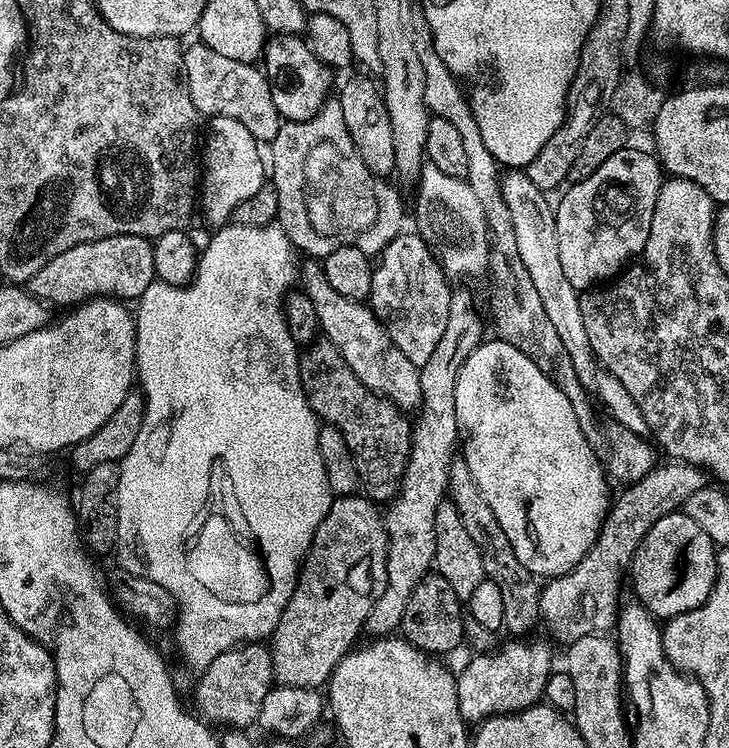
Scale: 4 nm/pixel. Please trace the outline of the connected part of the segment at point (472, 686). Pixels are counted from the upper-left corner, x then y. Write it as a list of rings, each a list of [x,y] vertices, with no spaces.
[[[520,638],[509,639],[509,644],[495,656],[495,651],[481,651],[473,655],[474,658],[465,666],[456,676],[456,693],[458,694],[458,710],[462,718],[469,725],[479,725],[481,720],[487,720],[490,716],[504,716],[508,712],[520,712],[524,708],[532,708],[541,703],[544,695],[544,687],[549,676],[554,671],[552,665],[552,648],[553,645],[547,639],[532,640],[525,642]]]

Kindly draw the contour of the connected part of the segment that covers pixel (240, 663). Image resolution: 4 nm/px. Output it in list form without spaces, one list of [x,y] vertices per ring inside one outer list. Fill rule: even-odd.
[[[264,642],[238,644],[222,654],[218,654],[218,658],[214,658],[214,662],[210,662],[210,666],[197,680],[200,681],[196,684],[197,709],[195,708],[195,711],[205,721],[211,722],[213,725],[224,724],[220,726],[227,726],[232,730],[247,729],[249,727],[247,724],[255,725],[259,721],[262,701],[266,698],[268,691],[274,687],[272,679],[272,654],[269,645]]]

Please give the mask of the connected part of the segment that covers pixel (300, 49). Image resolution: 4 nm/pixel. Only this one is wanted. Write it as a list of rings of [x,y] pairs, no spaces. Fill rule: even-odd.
[[[272,34],[265,39],[262,71],[268,79],[270,98],[285,121],[302,122],[314,118],[320,107],[330,98],[332,76],[328,65],[313,54],[299,35]]]

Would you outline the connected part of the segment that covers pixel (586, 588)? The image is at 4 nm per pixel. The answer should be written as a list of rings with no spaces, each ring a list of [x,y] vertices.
[[[657,463],[656,467],[650,470],[650,474],[621,487],[624,489],[621,490],[620,497],[617,500],[615,497],[611,501],[608,515],[605,516],[604,524],[600,527],[600,536],[594,542],[594,546],[590,546],[590,550],[584,555],[582,562],[578,562],[574,571],[568,572],[564,576],[553,576],[541,587],[540,620],[542,624],[548,627],[549,634],[547,633],[547,635],[553,641],[561,640],[561,645],[567,646],[574,643],[578,638],[607,633],[615,625],[617,615],[622,607],[620,564],[631,565],[632,556],[638,550],[642,538],[646,538],[650,526],[654,526],[654,522],[658,522],[658,518],[666,518],[666,514],[683,509],[690,494],[695,494],[698,490],[709,487],[709,473],[699,464],[667,463]]]

